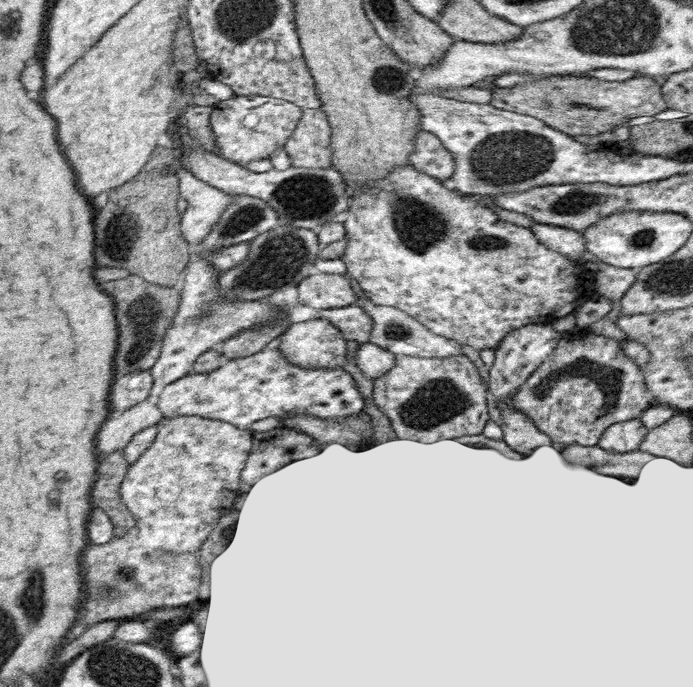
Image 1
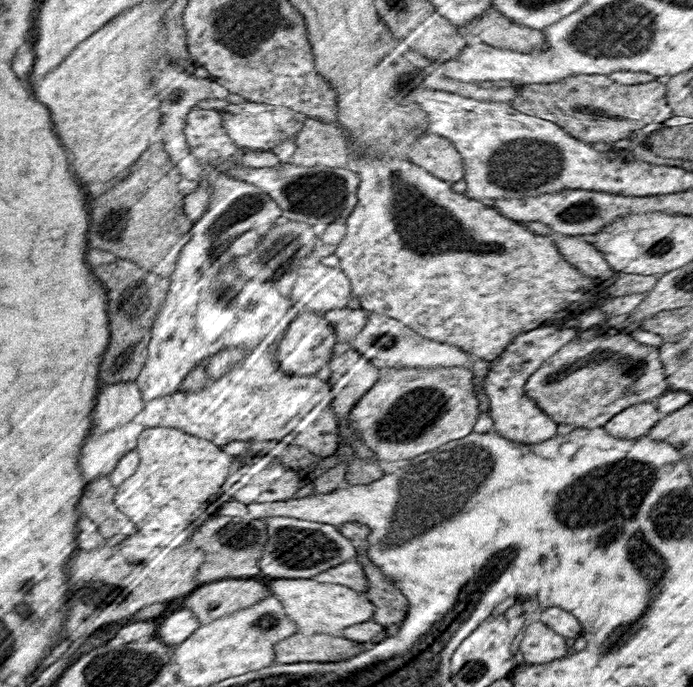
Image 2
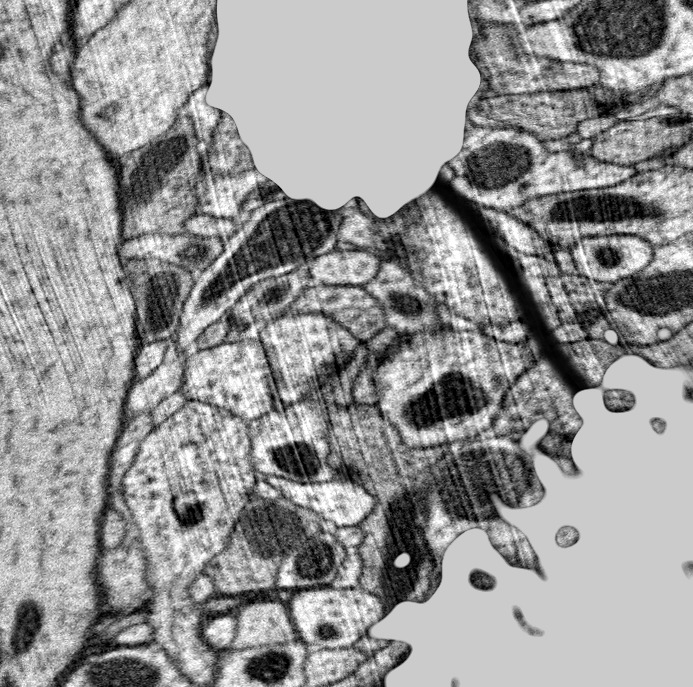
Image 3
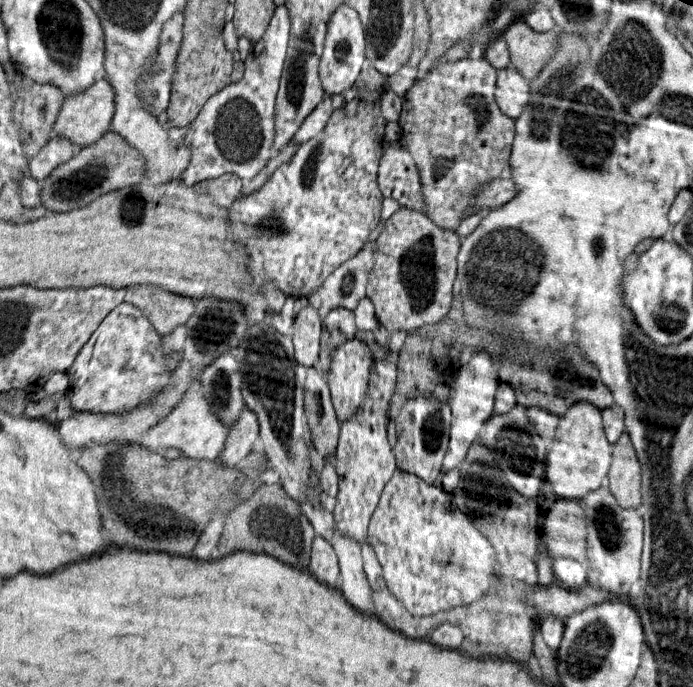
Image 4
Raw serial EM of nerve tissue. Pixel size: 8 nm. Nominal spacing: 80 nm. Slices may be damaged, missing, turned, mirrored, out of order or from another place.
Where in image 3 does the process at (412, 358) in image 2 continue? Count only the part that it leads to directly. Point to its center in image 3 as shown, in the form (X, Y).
(409, 310)

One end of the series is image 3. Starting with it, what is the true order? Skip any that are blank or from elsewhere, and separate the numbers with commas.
3, 4, 1, 2

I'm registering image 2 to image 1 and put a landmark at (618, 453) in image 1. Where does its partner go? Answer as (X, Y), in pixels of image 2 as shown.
(630, 435)

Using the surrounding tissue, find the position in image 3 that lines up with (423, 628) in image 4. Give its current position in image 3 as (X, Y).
(112, 495)

